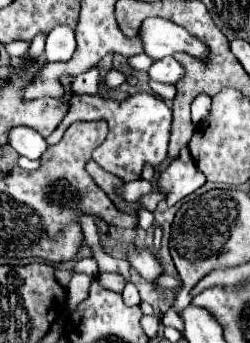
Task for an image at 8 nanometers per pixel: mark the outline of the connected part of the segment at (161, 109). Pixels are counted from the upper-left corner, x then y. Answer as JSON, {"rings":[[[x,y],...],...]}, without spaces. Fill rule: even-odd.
{"rings":[[[136,93],[134,97],[128,97],[126,101],[118,103],[114,99],[100,99],[90,97],[90,95],[72,95],[70,99],[70,109],[58,129],[46,139],[48,145],[54,145],[62,139],[64,131],[76,123],[76,121],[94,121],[94,119],[106,119],[110,125],[110,131],[105,141],[92,153],[94,160],[100,167],[106,169],[108,173],[116,175],[124,183],[140,179],[142,165],[160,165],[168,157],[168,141],[172,133],[172,109],[160,99],[150,93]]]}

